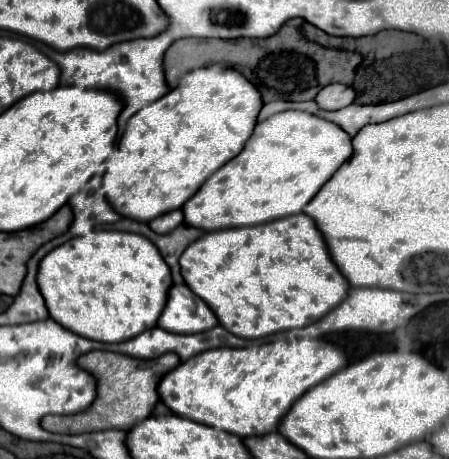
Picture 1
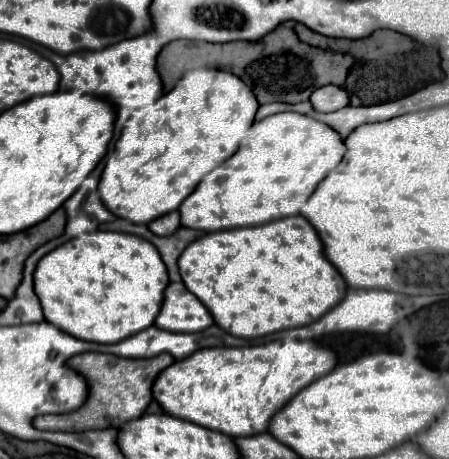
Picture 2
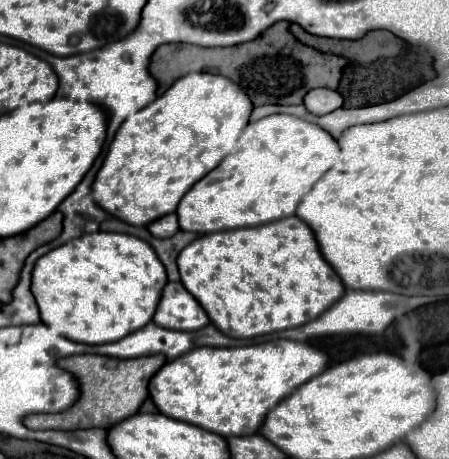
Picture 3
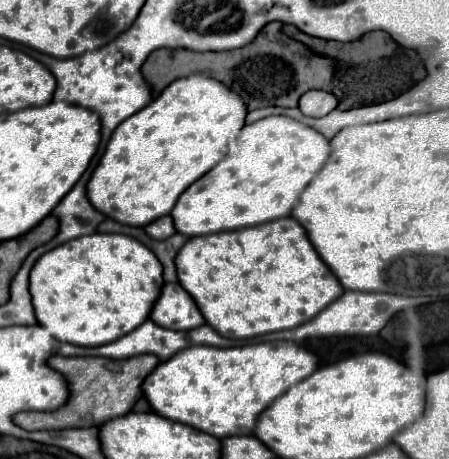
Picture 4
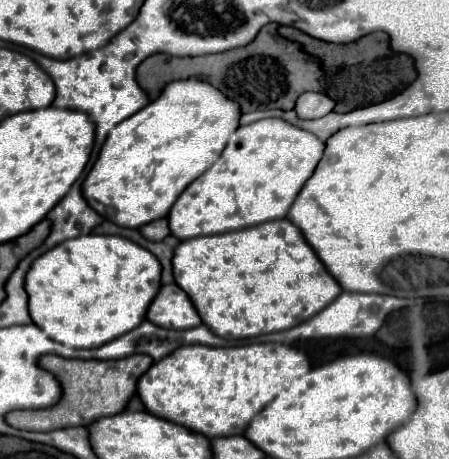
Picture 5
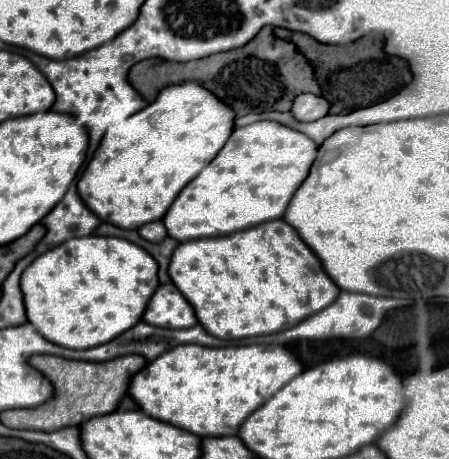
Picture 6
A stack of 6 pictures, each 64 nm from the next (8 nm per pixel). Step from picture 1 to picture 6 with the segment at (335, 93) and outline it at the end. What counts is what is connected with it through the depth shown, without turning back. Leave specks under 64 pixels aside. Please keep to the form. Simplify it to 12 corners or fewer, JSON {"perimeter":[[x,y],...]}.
{"perimeter":[[316,94],[296,96],[290,112],[312,122],[326,116],[330,102]]}

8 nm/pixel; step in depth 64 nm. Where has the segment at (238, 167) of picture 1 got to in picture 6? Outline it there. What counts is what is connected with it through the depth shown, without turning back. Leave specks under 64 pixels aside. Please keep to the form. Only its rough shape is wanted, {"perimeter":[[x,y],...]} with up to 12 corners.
{"perimeter":[[236,128],[164,216],[180,242],[282,218],[318,144]]}

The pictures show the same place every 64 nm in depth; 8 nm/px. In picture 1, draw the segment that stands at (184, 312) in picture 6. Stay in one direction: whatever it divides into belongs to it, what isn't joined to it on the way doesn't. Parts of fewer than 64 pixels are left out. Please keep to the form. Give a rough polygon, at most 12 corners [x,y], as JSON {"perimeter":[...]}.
{"perimeter":[[186,284],[170,288],[158,326],[196,334],[218,326]]}

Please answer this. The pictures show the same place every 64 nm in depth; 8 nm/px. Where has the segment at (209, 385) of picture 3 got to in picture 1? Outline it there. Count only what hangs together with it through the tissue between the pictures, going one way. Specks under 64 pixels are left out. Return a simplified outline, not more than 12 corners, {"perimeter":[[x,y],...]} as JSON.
{"perimeter":[[322,338],[216,348],[158,386],[178,416],[241,438],[346,368]]}

